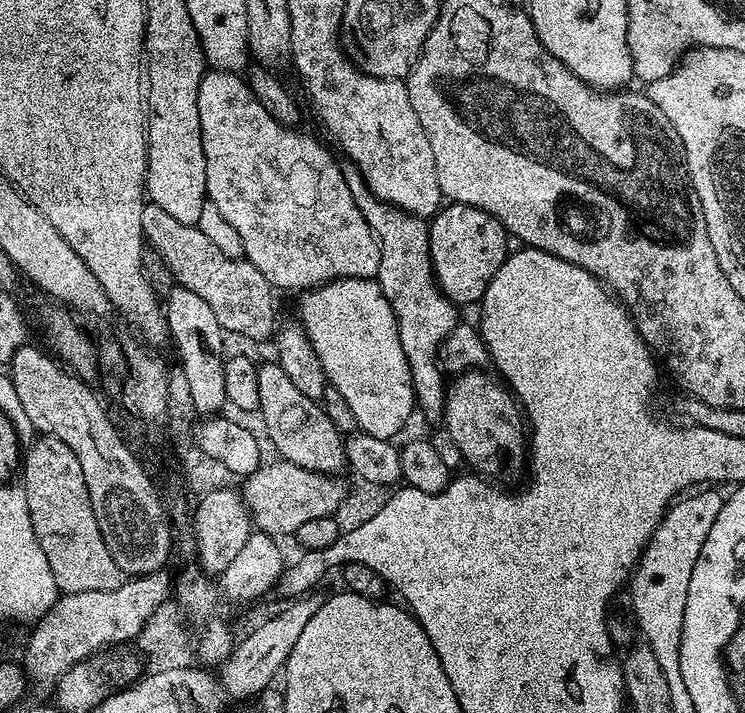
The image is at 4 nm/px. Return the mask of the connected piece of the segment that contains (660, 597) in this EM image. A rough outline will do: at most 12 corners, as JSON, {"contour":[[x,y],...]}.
{"contour":[[725,497],[677,499],[630,577],[643,643],[670,694],[690,574]]}

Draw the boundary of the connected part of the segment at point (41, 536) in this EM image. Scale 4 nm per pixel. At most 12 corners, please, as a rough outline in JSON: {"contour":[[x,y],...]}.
{"contour":[[37,435],[22,487],[64,594],[118,590],[74,450]]}

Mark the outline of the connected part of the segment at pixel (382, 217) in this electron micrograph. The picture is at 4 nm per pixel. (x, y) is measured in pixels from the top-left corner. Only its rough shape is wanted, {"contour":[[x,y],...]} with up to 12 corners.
{"contour":[[348,185],[380,244],[415,407],[444,415],[436,352],[458,323],[432,273],[428,224]]}

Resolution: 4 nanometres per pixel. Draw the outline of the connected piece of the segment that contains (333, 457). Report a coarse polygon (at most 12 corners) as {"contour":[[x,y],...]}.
{"contour":[[278,362],[257,367],[258,416],[279,459],[339,477],[348,463],[323,403]]}

